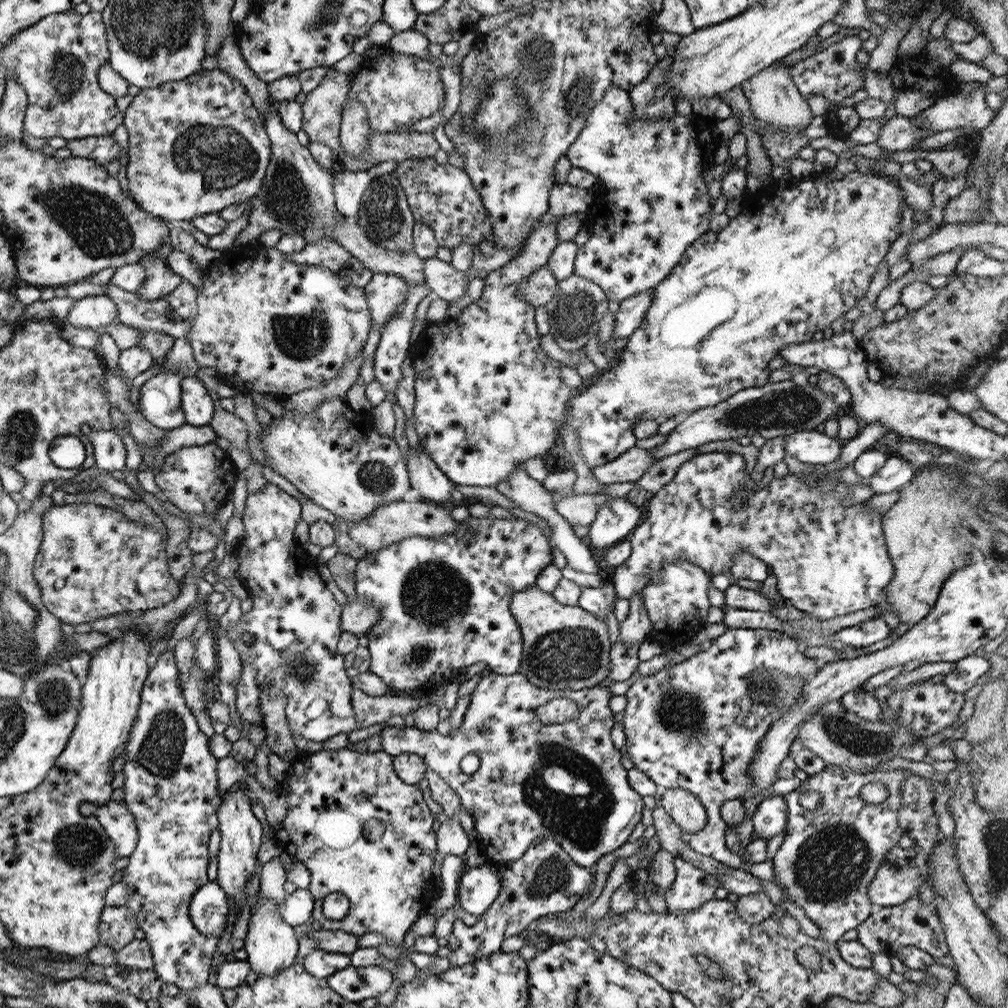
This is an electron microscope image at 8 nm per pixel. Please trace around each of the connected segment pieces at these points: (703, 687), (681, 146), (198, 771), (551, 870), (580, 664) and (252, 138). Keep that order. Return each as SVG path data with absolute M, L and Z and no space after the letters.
M726 627L723 634L717 636L712 641L707 642L701 651L697 654L690 656L684 661L673 664L673 666L664 666L661 670L655 672L652 675L641 676L635 681L624 694L624 698L626 699L626 706L623 712L623 733L625 733L625 753L629 755L629 759L633 763L633 767L640 772L643 772L645 776L649 777L649 780L653 781L657 786L663 786L666 789L683 789L689 791L691 794L694 794L703 808L705 809L706 814L706 824L705 828L703 828L700 832L694 834L683 833L683 840L689 846L689 849L693 850L693 852L697 852L697 854L703 854L703 856L709 856L709 858L713 858L713 860L717 860L717 862L721 862L728 867L736 867L739 868L742 864L739 855L733 854L731 850L725 847L725 834L726 834L726 824L719 817L719 806L724 800L727 799L741 799L742 796L745 796L747 793L747 789L753 785L753 780L751 780L751 774L749 769L749 764L751 763L753 754L757 751L758 744L763 739L765 732L771 727L771 724L776 721L778 717L778 704L774 703L773 705L759 705L753 703L749 699L749 694L746 690L746 680L749 679L749 675L751 675L751 671L755 671L755 669L761 669L761 667L767 669L777 669L781 671L785 675L791 675L791 677L797 677L797 675L801 675L803 679L809 680L819 669L817 664L813 659L809 659L804 657L800 652L800 646L795 641L795 639L791 639L789 634L773 631L773 630L765 630L765 629L746 629L743 627Z
M617 86L607 87L603 97L587 114L580 134L565 152L571 167L599 177L599 182L593 187L592 204L586 208L583 222L583 228L589 231L591 237L575 256L573 274L597 284L607 300L617 302L653 290L667 277L687 246L709 232L712 205L701 172L707 168L707 154L718 142L712 132L712 122L694 114L673 114L672 118L661 120L635 120L628 92Z
M166 650L145 676L136 718L122 751L125 763L122 769L124 795L121 801L132 814L138 841L128 856L121 878L129 892L123 905L137 918L137 926L149 944L152 970L160 982L175 984L182 991L193 989L207 980L211 957L221 938L221 934L213 937L199 933L191 923L188 908L191 896L207 881L207 842L211 831L218 827L216 812L223 795L218 794L220 789L215 773L217 760L209 753L208 738L199 731L189 708L185 706L179 682L179 669L173 651Z
M545 837L535 838L521 858L497 865L496 871L501 875L500 888L489 908L470 927L460 920L452 924L451 933L459 945L447 956L450 966L464 966L497 951L504 938L519 934L540 916L573 908L575 902L589 895L587 890L594 880L593 868L576 865L559 843Z
M529 586L512 594L509 611L521 631L521 662L518 672L537 688L549 691L582 690L598 685L609 674L609 634L603 619L575 606L563 606L552 594Z
M217 67L200 69L183 79L139 89L122 119L128 134L128 196L149 216L174 223L190 221L195 216L218 214L223 208L248 203L259 190L271 154L269 139L246 89L227 72Z

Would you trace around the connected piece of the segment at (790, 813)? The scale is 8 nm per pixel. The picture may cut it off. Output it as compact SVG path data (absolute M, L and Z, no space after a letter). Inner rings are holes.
M825 766L821 773L808 776L796 789L784 794L787 835L771 857L773 878L777 884L785 888L789 900L795 902L805 916L817 926L821 940L837 943L847 930L857 928L870 915L873 906L867 896L867 887L873 880L885 853L893 849L900 838L896 822L897 811L905 798L901 793L901 786L909 773L908 770L901 769L853 774ZM871 782L881 782L887 788L887 798L879 804L867 804L859 798L859 790ZM803 792L815 792L821 800L819 805L812 810L803 808L799 804L799 796Z

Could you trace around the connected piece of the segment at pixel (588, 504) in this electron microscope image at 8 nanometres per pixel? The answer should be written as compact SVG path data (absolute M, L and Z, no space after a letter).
M605 494L572 495L571 497L563 497L562 500L555 502L554 509L570 525L589 526L595 518L599 504L609 498Z

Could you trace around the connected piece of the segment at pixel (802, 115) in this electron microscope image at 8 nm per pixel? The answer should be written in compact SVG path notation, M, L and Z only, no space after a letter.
M773 62L771 66L763 68L757 74L741 83L741 90L749 103L754 118L758 118L765 124L773 126L803 128L811 122L813 114L807 105L806 95L799 92L789 74L789 65L779 65L779 62Z

